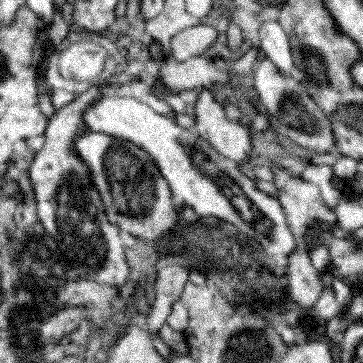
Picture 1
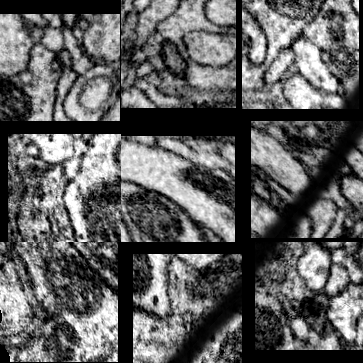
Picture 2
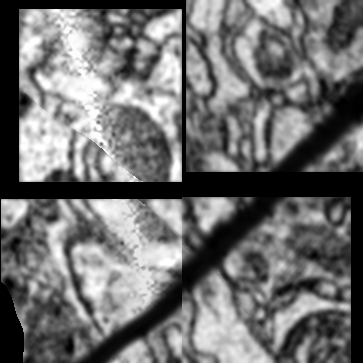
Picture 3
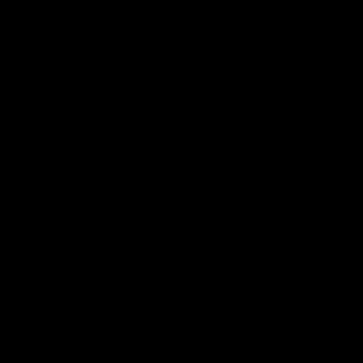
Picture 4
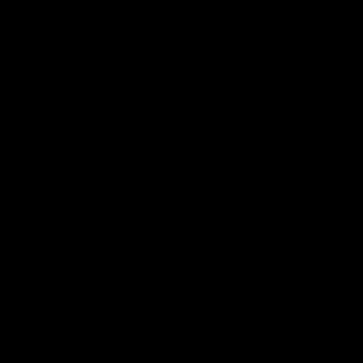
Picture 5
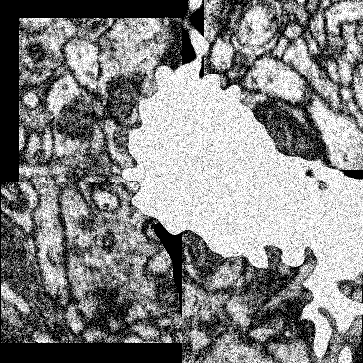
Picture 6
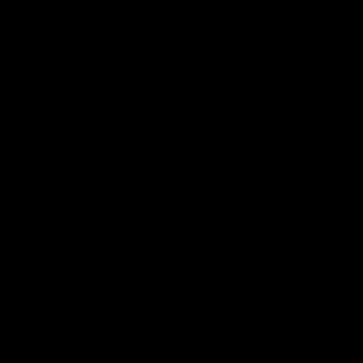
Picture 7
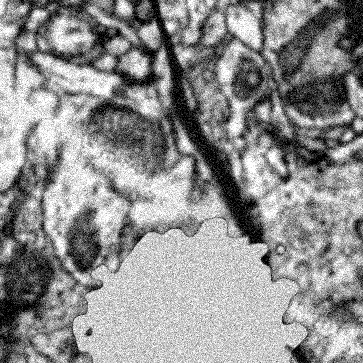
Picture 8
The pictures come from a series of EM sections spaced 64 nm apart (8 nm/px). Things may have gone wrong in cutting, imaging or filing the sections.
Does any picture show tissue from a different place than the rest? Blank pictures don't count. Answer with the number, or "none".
none

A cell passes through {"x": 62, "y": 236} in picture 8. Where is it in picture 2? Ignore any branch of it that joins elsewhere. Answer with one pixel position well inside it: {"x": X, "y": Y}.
{"x": 112, "y": 241}

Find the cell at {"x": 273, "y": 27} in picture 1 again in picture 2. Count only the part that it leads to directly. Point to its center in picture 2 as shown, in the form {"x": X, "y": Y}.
{"x": 309, "y": 64}

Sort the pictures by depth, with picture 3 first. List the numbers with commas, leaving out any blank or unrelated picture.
3, 8, 6, 1, 2

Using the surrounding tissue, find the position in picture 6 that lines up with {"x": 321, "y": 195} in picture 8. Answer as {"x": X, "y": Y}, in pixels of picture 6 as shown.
{"x": 114, "y": 193}

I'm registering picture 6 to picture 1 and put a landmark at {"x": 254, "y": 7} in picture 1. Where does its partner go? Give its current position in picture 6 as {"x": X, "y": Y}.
{"x": 68, "y": 26}

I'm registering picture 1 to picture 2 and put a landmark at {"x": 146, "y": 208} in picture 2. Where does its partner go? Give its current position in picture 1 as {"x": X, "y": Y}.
{"x": 129, "y": 175}

